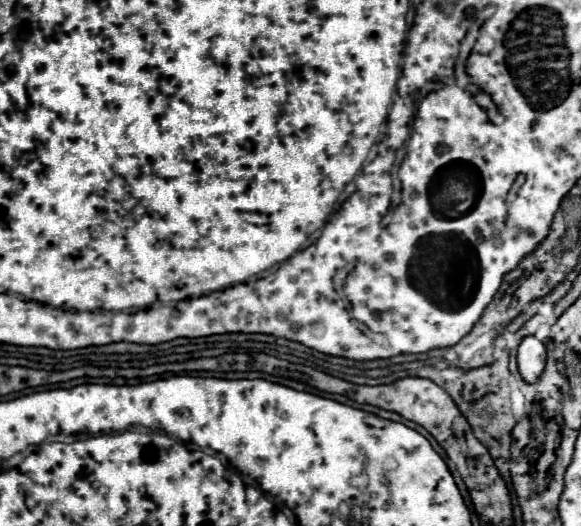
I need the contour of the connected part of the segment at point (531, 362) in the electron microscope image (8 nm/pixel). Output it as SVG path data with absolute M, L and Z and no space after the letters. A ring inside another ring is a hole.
M526 336L518 348L518 372L520 372L520 376L528 384L534 384L534 380L538 380L542 376L544 368L546 368L544 344L534 336Z

